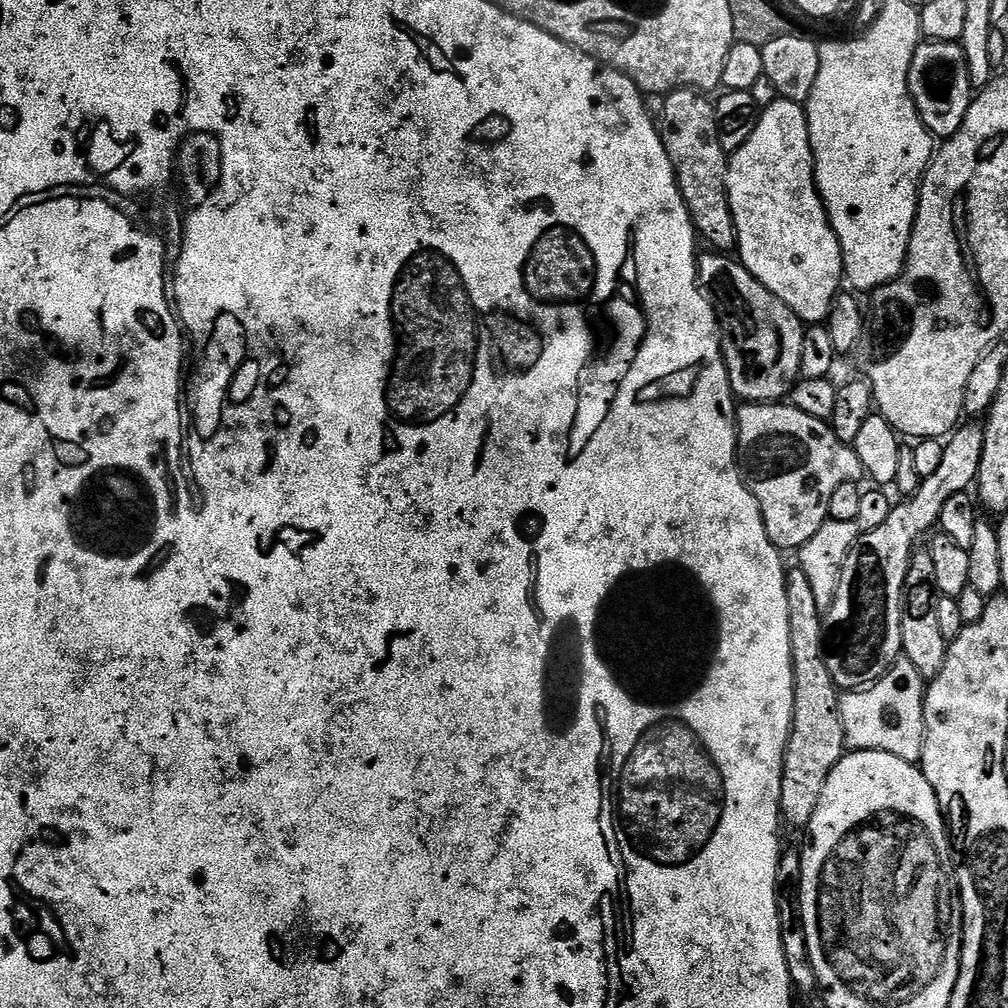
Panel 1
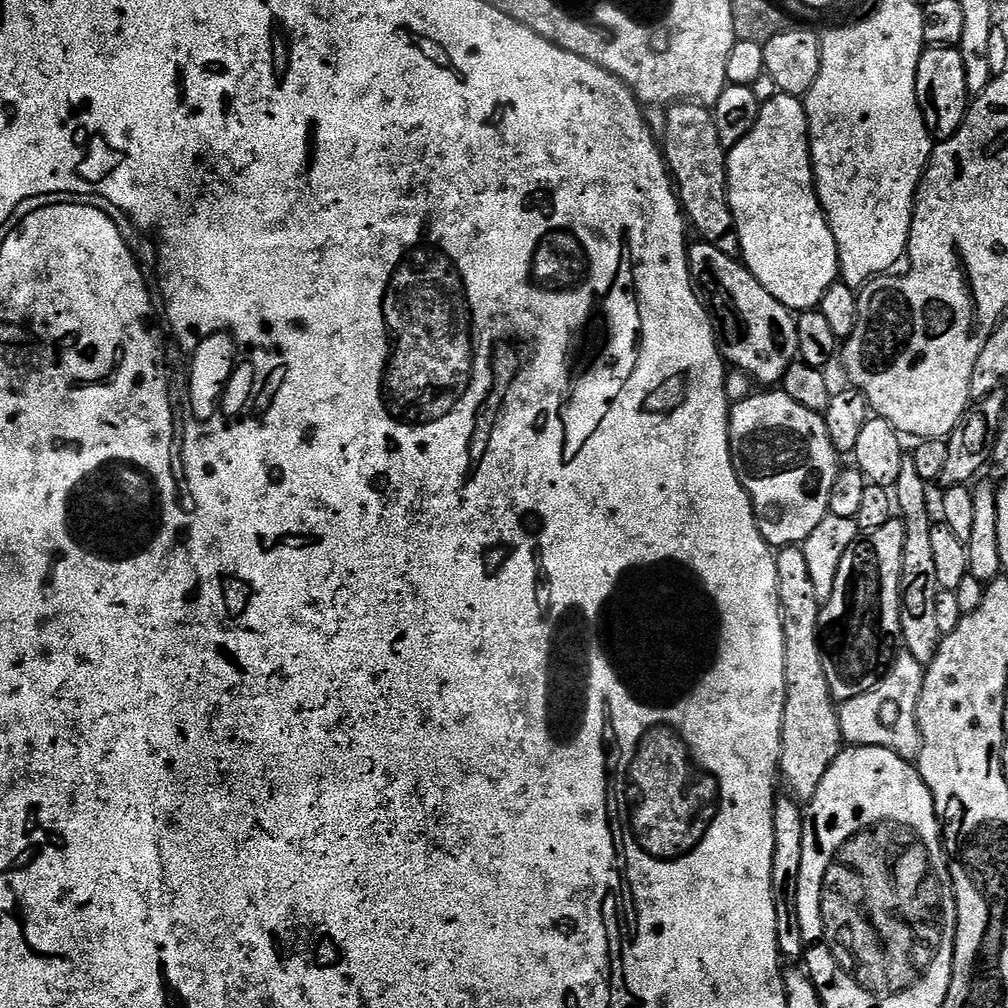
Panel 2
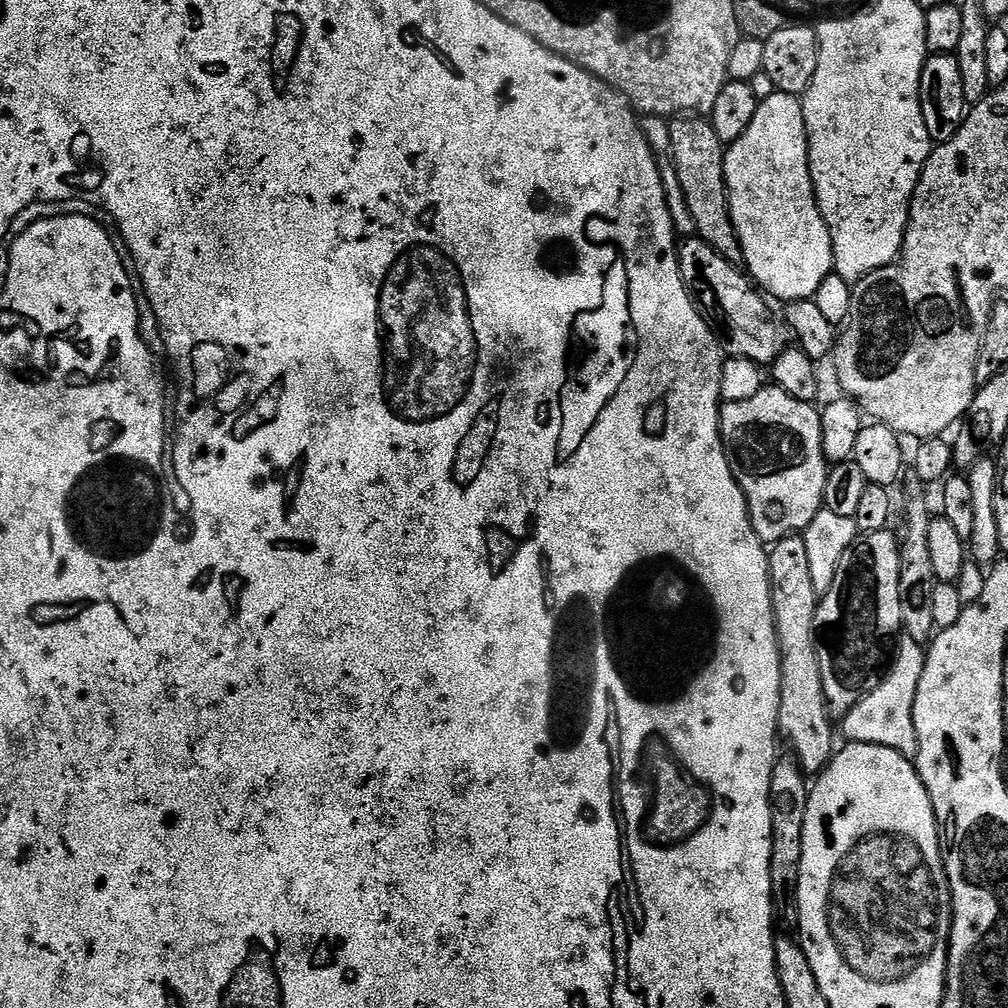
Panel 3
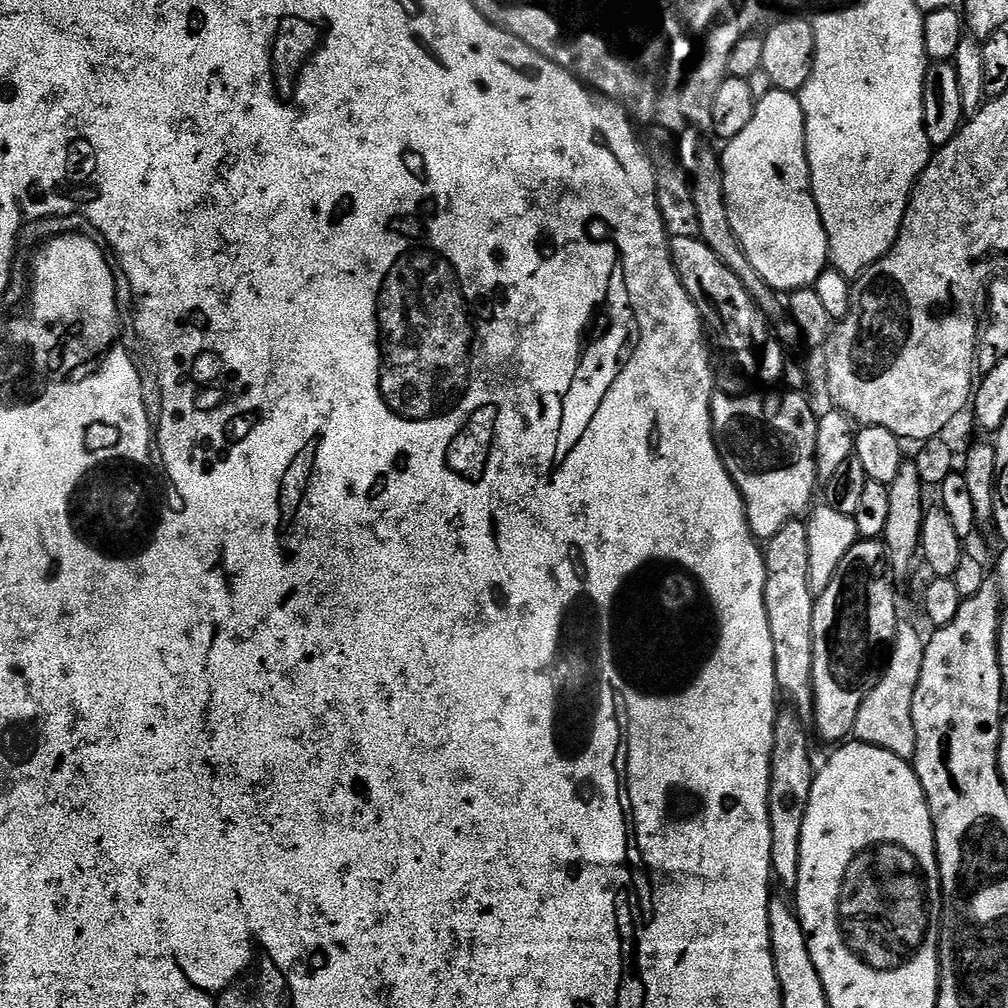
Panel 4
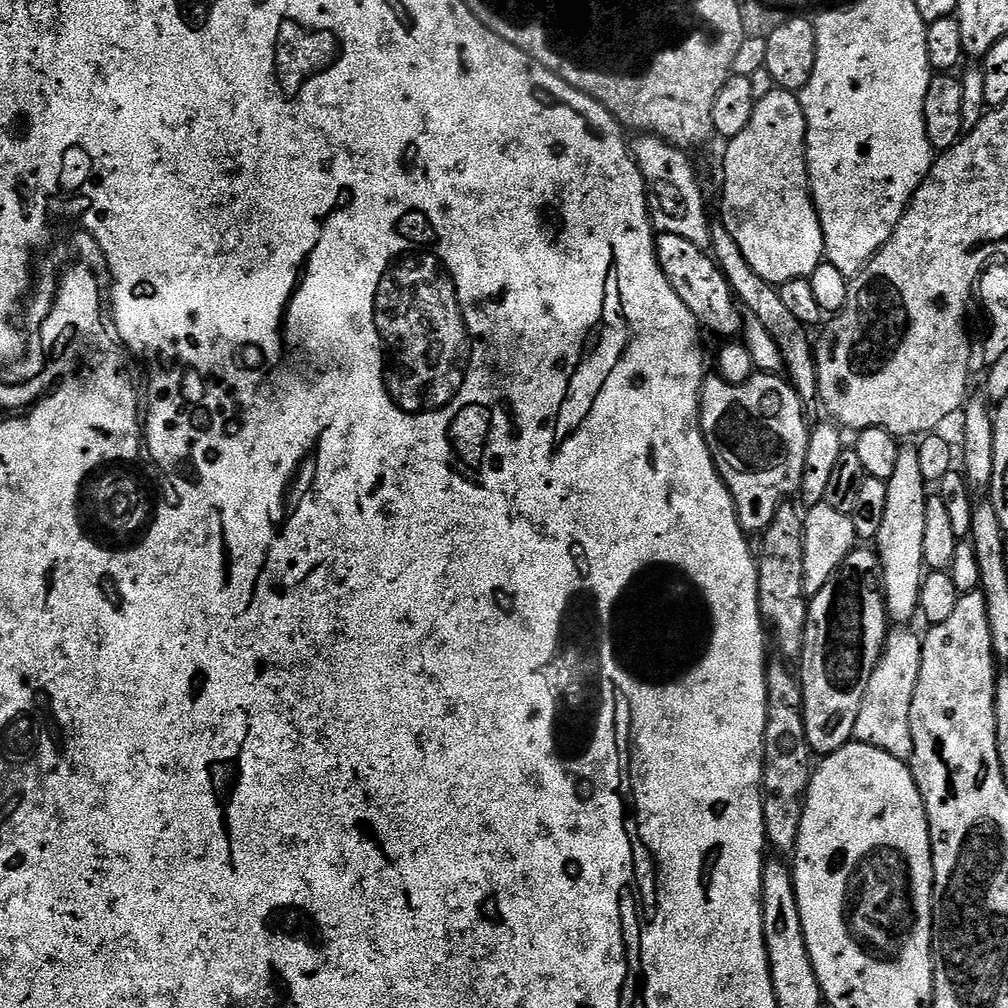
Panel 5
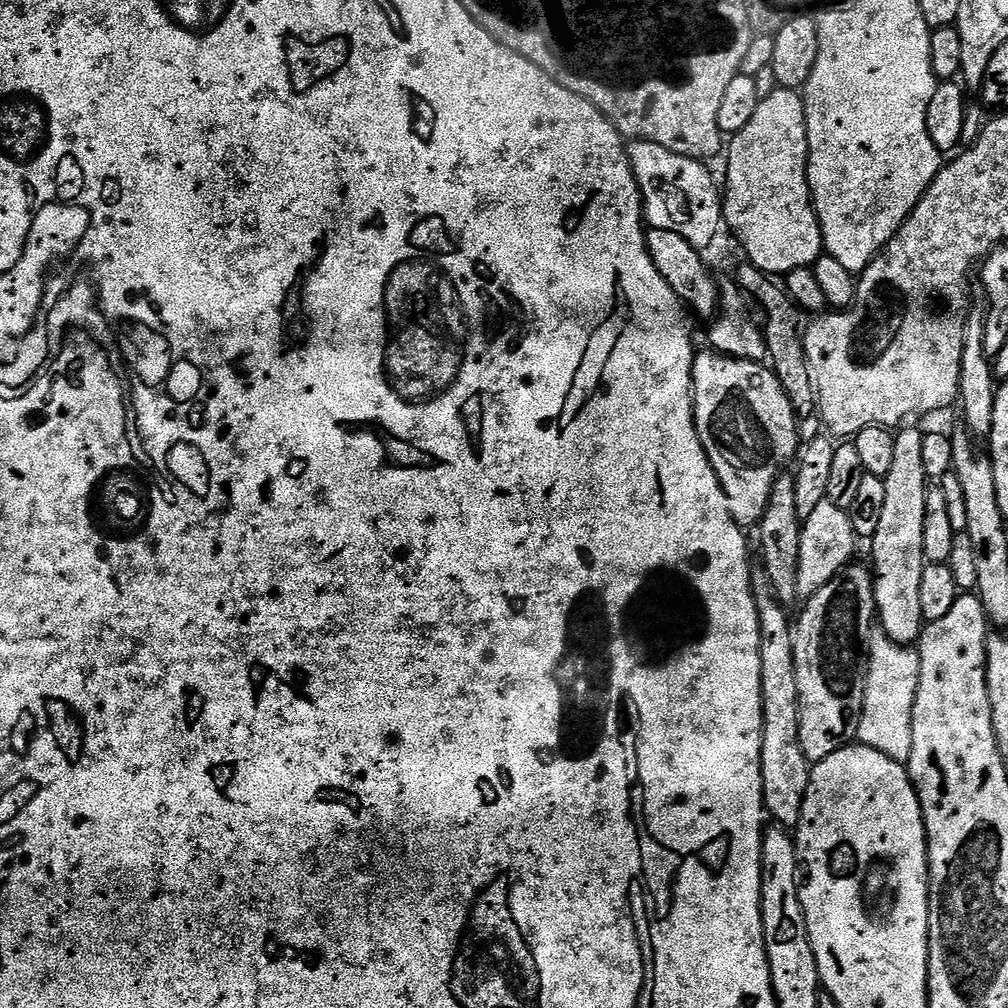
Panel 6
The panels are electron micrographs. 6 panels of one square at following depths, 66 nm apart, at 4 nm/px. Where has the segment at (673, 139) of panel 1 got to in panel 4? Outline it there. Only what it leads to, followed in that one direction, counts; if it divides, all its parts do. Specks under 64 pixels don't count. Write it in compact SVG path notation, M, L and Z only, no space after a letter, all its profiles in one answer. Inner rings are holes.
M689 130L679 133L677 140L680 141L677 142L676 148L674 147L680 169L687 176L688 185L692 191L694 210L700 227L699 239L703 240L706 246L710 246L710 250L714 250L714 254L718 254L718 258L722 258L722 262L730 270L730 274L734 274L734 278L738 278L738 282L742 282L742 286L746 286L746 290L752 295L752 301L774 325L775 339L785 346L791 346L798 342L800 344L802 337L799 326L789 317L785 305L781 301L780 304L776 301L778 296L773 288L760 277L758 270L754 270L754 266L750 266L750 258L746 258L746 254L730 226L730 214L726 210L726 194L724 193L724 167L720 164L717 149L715 152L708 145L707 139L709 140L707 135L696 130Z

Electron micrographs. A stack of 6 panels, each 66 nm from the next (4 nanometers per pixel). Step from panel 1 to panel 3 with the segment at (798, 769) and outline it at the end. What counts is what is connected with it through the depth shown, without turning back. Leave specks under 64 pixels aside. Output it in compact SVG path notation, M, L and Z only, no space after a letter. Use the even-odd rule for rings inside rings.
M803 535L787 536L767 549L768 581L776 641L780 651L780 726L791 751L806 774L819 774L828 767L837 751L832 733L834 718L828 713L826 690L822 686L822 666L818 666L818 650L814 618L820 597L814 590Z

